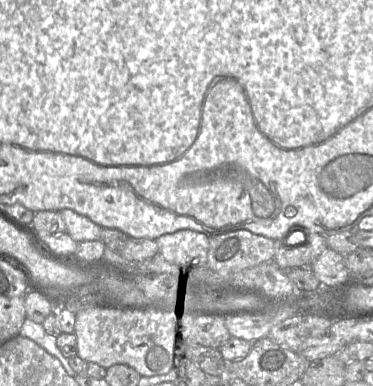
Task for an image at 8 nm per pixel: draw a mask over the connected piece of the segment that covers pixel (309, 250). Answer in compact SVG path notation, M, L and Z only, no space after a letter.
M311 233L306 236L306 243L292 246L285 243L286 235L275 240L275 254L273 262L282 270L291 268L309 267L315 259L328 247L326 236Z

